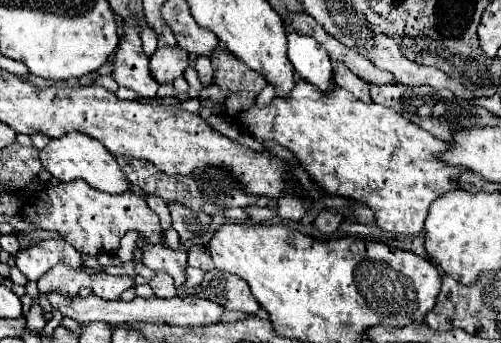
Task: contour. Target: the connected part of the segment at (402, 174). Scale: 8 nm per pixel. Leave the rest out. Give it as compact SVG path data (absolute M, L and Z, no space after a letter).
M300 78L286 98L276 96L268 106L252 104L244 112L228 116L228 122L248 132L248 136L258 142L274 142L288 148L310 178L324 188L324 192L362 200L374 212L376 226L394 234L420 234L430 204L448 190L458 188L458 174L464 172L460 166L448 166L438 160L438 154L448 146L446 142L430 136L426 130L408 118L402 118L402 114L394 112L392 108L374 102L358 102L354 94L342 90L340 86L332 86L332 90L324 92Z

